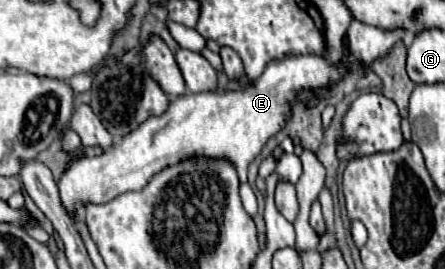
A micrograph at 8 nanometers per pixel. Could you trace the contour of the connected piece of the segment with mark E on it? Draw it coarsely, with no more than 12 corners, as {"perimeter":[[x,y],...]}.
{"perimeter":[[353,19],[346,61],[288,55],[244,89],[176,97],[58,181],[108,203],[190,157],[248,165],[300,91],[384,59],[406,31]]}

